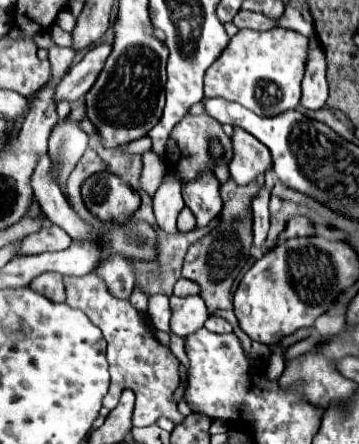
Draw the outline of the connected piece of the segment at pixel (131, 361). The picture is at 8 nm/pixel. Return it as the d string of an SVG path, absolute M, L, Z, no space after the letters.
M87 273L83 277L65 277L67 285L67 303L75 309L81 309L93 325L103 331L103 337L109 345L107 361L111 371L111 387L105 399L105 407L113 409L119 403L123 389L133 389L137 395L133 427L153 425L159 417L171 419L175 425L183 423L183 415L171 401L173 391L179 387L179 361L161 345L155 337L151 337L137 313L137 309L129 301L115 301L103 287L103 281L95 273Z

